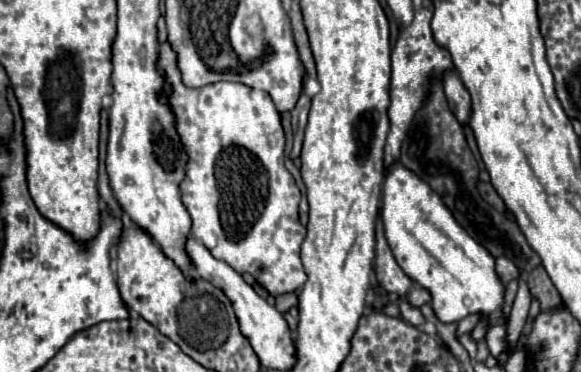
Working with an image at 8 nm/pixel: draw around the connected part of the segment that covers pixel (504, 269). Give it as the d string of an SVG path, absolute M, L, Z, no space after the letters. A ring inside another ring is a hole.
M499 257L497 259L497 273L503 279L503 283L509 283L509 281L513 281L513 279L519 277L517 265L513 261L507 261L507 257Z

